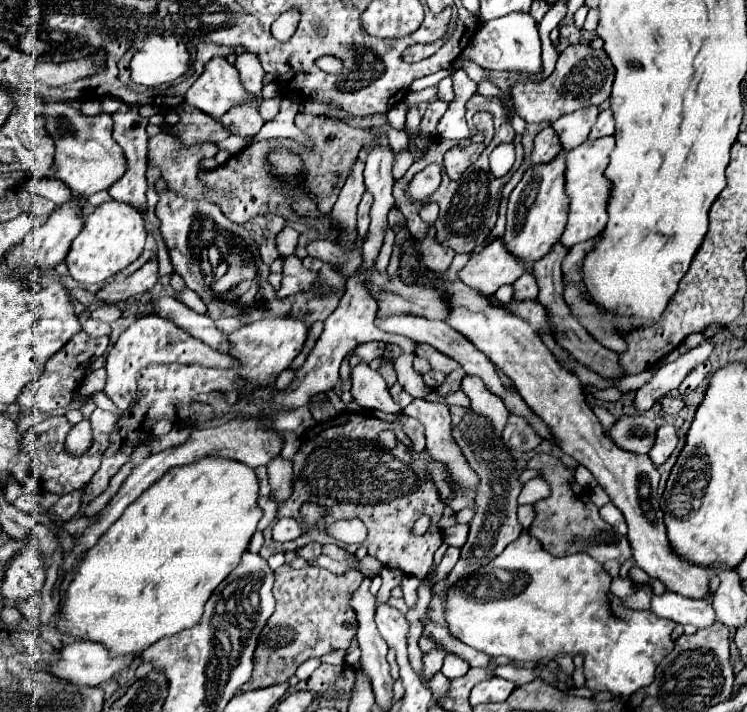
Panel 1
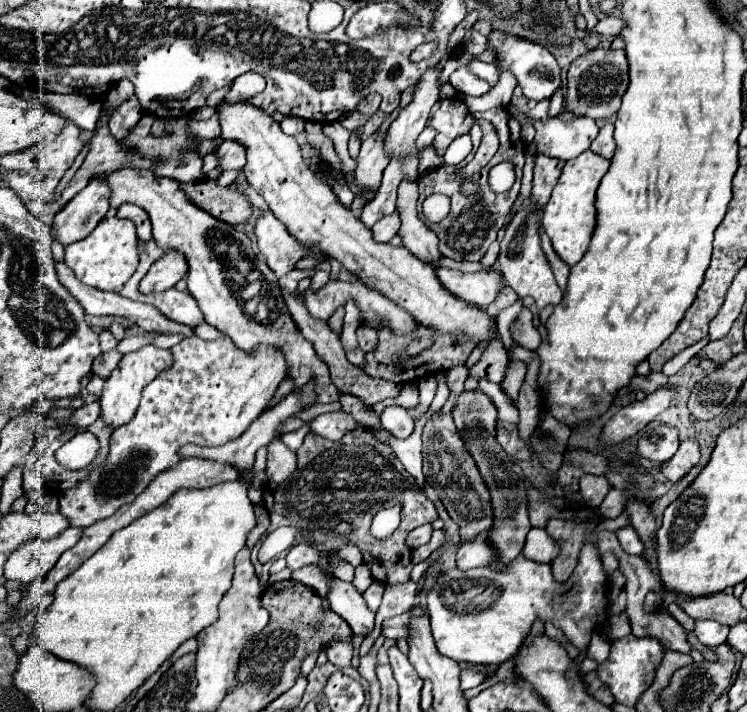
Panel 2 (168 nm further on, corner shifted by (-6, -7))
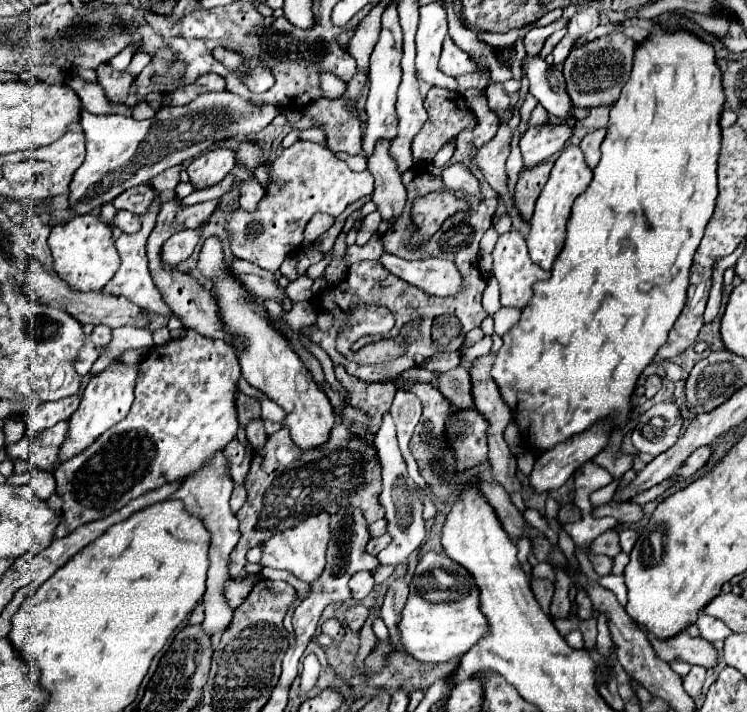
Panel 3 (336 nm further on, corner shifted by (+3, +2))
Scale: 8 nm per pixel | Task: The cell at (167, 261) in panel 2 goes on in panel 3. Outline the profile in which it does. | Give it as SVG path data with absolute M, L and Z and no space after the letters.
M183 229L175 235L171 235L169 241L165 241L161 257L167 265L179 265L181 261L185 261L197 247L199 243L199 231L197 229Z

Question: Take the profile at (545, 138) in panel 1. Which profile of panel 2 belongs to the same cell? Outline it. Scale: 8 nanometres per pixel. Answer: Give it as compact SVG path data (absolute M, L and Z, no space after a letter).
M536 156L536 166L534 166L534 188L532 188L532 198L534 202L544 208L554 186L558 184L558 178L562 174L564 160L554 160L552 156Z

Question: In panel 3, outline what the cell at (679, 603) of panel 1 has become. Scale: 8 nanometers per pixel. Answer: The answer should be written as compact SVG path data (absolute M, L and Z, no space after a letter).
M705 613L699 615L697 619L697 627L701 631L701 637L707 639L709 643L715 643L715 641L725 641L725 637L731 635L729 627L725 623L721 623L721 619L715 619L715 617L709 617Z

